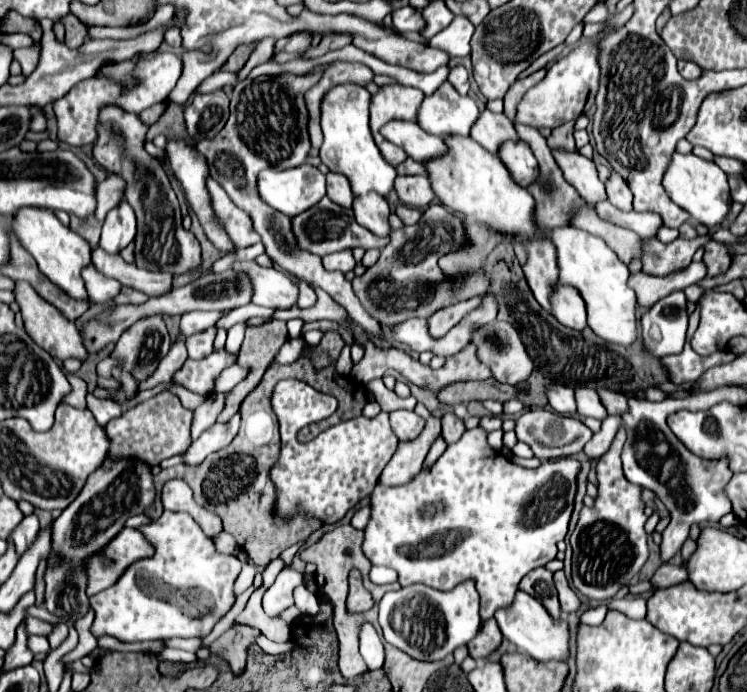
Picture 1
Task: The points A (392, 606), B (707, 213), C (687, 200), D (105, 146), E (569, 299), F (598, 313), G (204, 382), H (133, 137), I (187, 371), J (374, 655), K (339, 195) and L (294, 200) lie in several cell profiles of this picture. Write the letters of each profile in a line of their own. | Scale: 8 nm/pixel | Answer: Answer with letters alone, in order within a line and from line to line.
A
B C
D H
E
F
G I
J
K
L

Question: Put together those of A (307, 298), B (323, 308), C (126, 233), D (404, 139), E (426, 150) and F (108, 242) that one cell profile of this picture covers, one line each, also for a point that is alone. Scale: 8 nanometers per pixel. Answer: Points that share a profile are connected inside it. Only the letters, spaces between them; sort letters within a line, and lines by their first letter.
A
B
C F
D E

